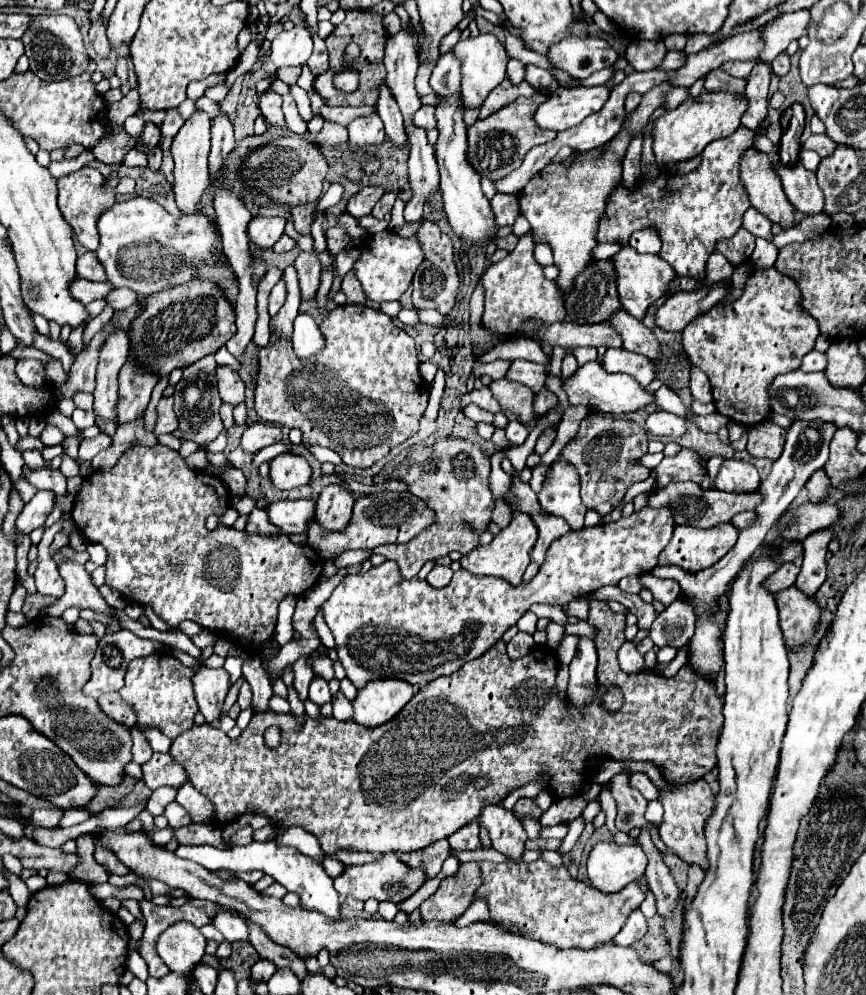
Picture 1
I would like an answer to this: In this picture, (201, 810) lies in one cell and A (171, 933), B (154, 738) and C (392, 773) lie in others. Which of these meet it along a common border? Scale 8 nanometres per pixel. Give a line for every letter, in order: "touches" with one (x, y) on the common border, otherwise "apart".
A: apart
B: apart
C: touches (205, 798)

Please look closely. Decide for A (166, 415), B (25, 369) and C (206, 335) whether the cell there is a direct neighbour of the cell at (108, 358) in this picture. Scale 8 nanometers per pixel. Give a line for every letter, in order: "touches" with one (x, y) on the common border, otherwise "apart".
A: apart
B: apart
C: touches (128, 342)

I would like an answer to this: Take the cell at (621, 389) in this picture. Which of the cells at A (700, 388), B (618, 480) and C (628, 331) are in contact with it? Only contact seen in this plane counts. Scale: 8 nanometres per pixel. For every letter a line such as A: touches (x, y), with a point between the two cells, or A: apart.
A: apart
B: touches (599, 412)
C: apart

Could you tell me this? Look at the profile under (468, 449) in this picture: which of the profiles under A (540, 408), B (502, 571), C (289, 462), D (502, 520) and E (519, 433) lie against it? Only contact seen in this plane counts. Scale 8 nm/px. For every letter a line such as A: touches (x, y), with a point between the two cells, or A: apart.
A: apart
B: touches (472, 549)
C: apart
D: touches (493, 510)
E: apart

